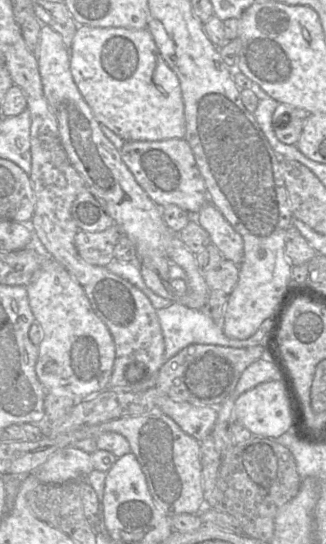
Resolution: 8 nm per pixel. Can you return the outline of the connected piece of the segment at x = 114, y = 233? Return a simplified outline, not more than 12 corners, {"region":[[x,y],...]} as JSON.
{"region":[[114,224],[80,230],[74,244],[85,262],[105,267],[120,237]]}

